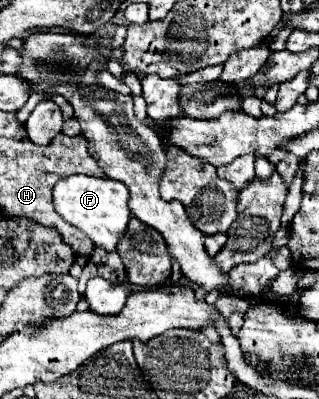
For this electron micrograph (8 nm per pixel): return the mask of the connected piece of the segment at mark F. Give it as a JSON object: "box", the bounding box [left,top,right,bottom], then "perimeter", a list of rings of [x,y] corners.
{"box":[54,174,130,252],"perimeter":[[[86,174],[66,176],[54,186],[54,208],[56,212],[72,226],[80,228],[84,234],[90,236],[94,246],[108,248],[108,252],[116,250],[120,236],[124,234],[130,210],[128,210],[128,188],[110,178],[94,178]]]}

